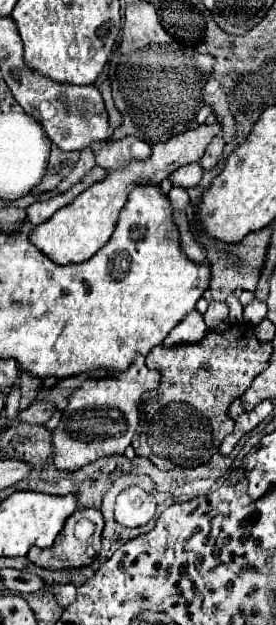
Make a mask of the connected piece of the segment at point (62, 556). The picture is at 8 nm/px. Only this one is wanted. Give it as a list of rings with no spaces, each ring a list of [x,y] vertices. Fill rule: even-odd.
[[[97,508],[77,510],[67,518],[67,524],[55,538],[55,544],[49,550],[29,550],[27,558],[47,570],[63,570],[63,568],[83,568],[91,566],[101,550],[101,532],[103,532],[103,514]],[[89,518],[95,524],[95,532],[89,540],[79,540],[73,530],[77,520]]]

